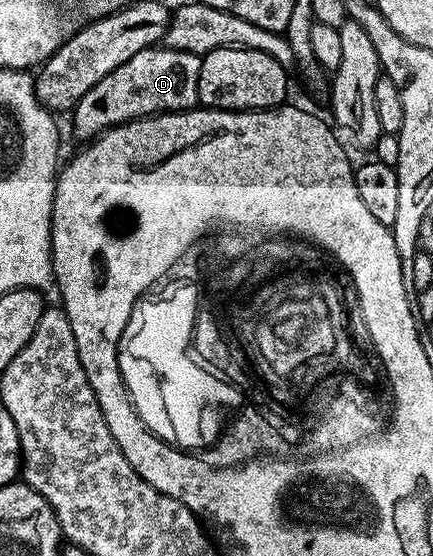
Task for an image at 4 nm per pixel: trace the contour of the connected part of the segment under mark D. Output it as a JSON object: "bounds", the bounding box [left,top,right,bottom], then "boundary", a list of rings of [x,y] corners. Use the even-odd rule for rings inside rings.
{"bounds":[70,45,201,141],"boundary":[[[157,45],[147,47],[142,53],[134,53],[126,65],[118,65],[114,73],[109,73],[107,77],[102,77],[86,97],[77,101],[76,106],[70,112],[72,127],[76,130],[76,135],[80,141],[88,141],[100,135],[104,131],[109,131],[111,127],[117,127],[119,123],[128,123],[131,119],[147,117],[153,113],[167,113],[170,111],[186,111],[195,108],[200,103],[198,93],[198,77],[200,76],[201,56],[185,51],[176,51],[172,47]]]}

